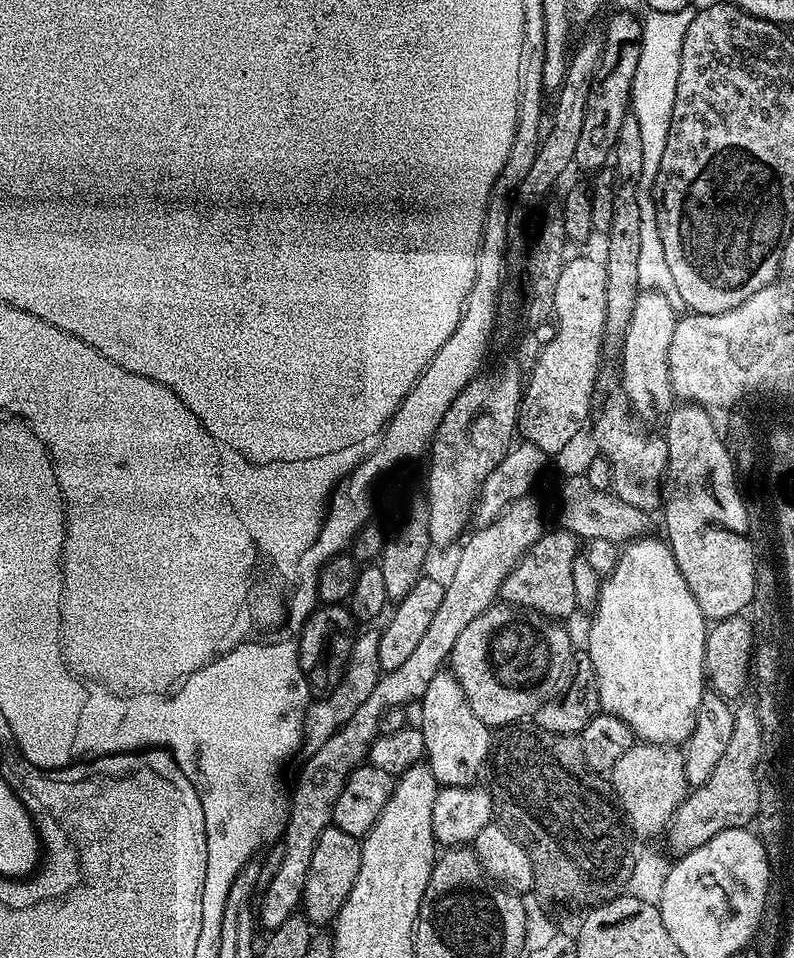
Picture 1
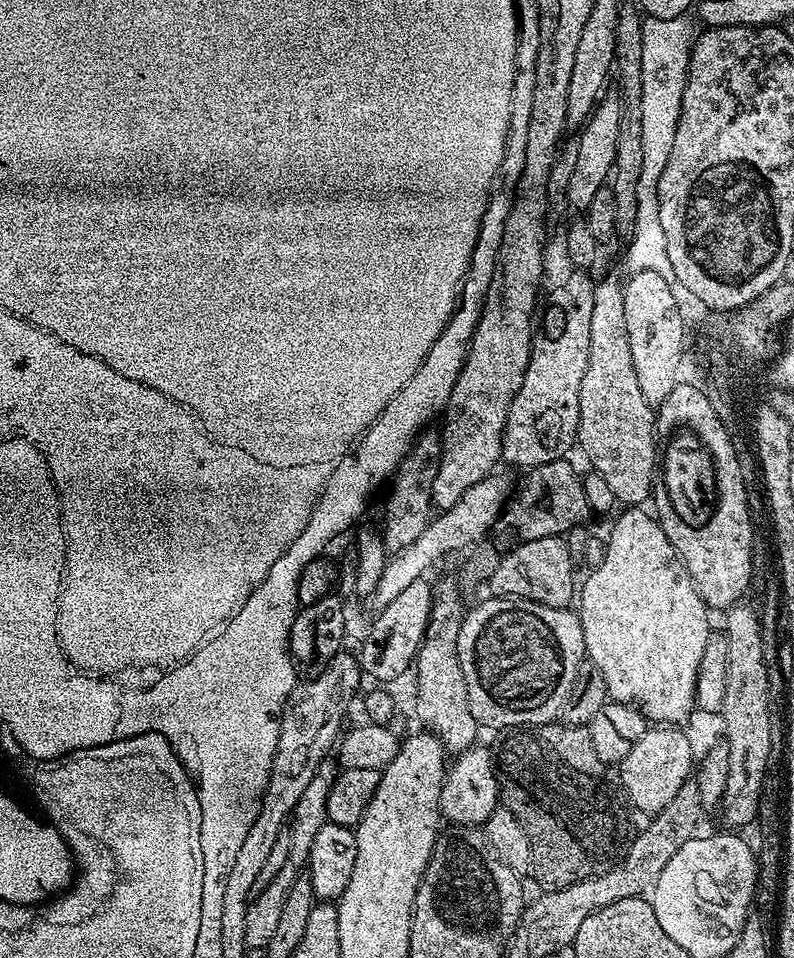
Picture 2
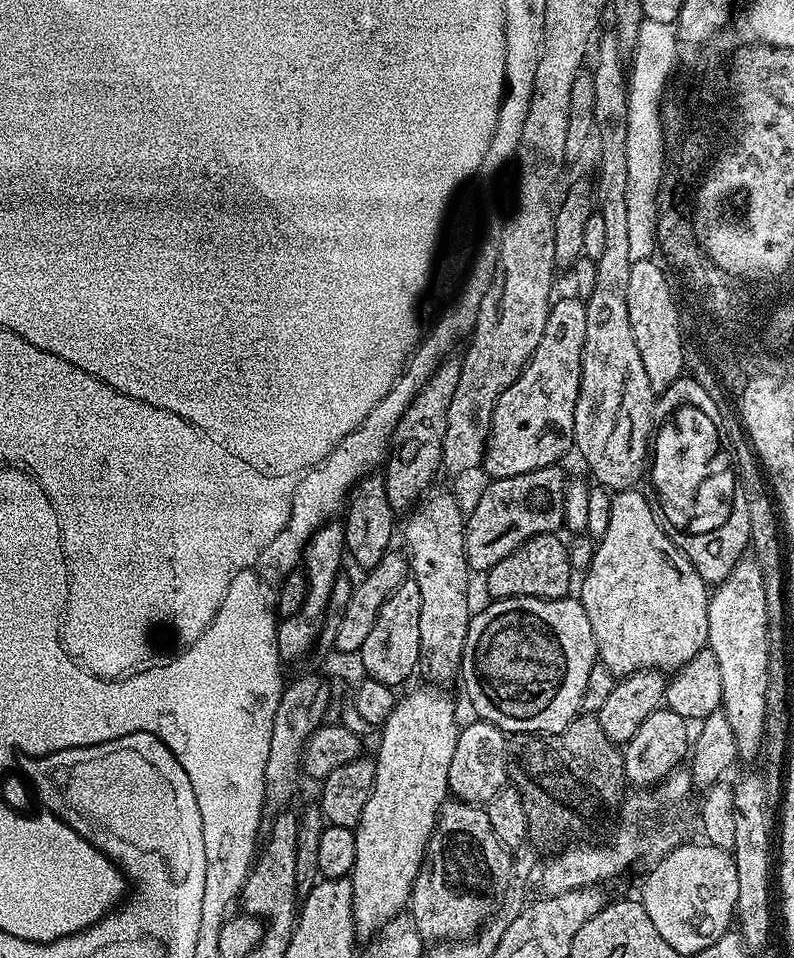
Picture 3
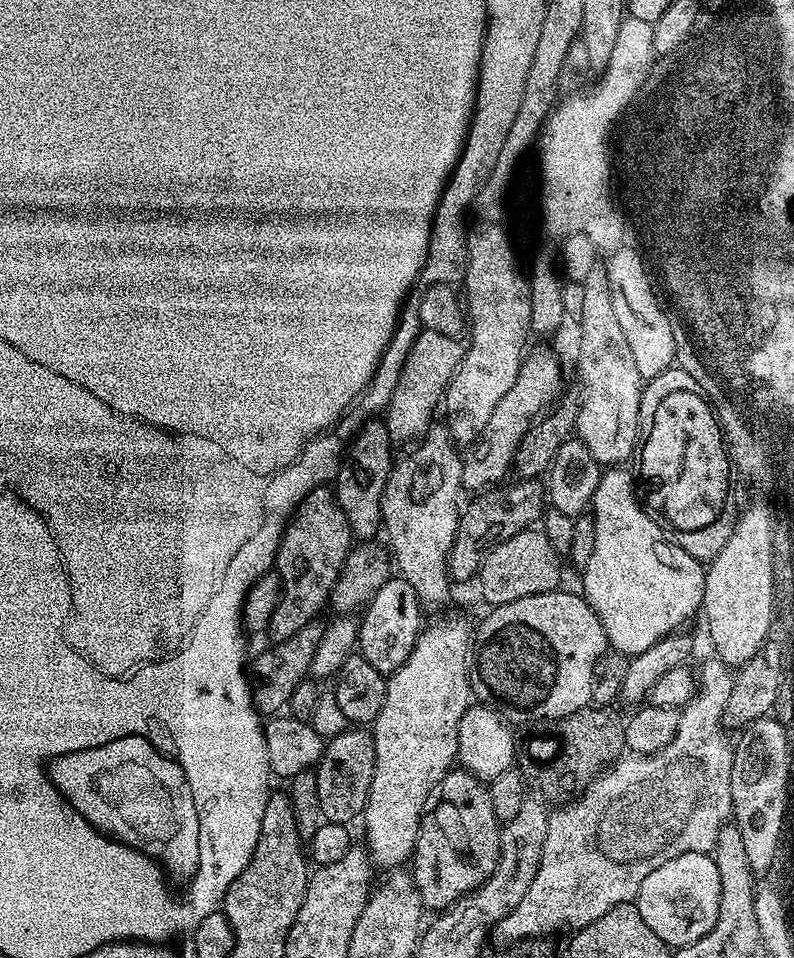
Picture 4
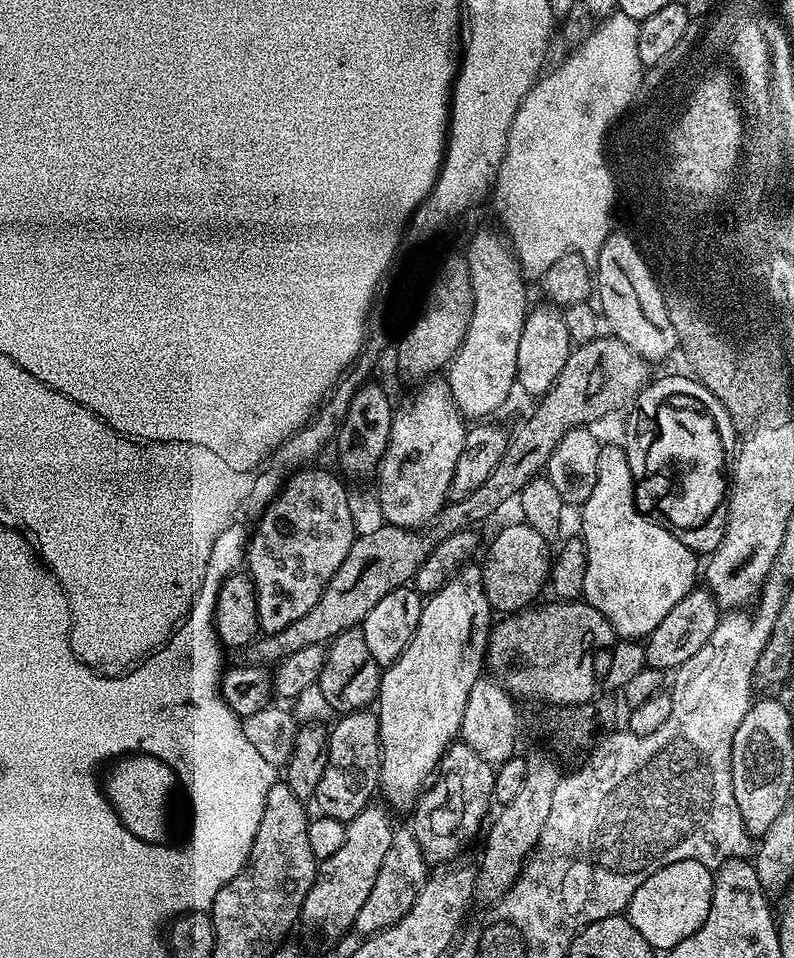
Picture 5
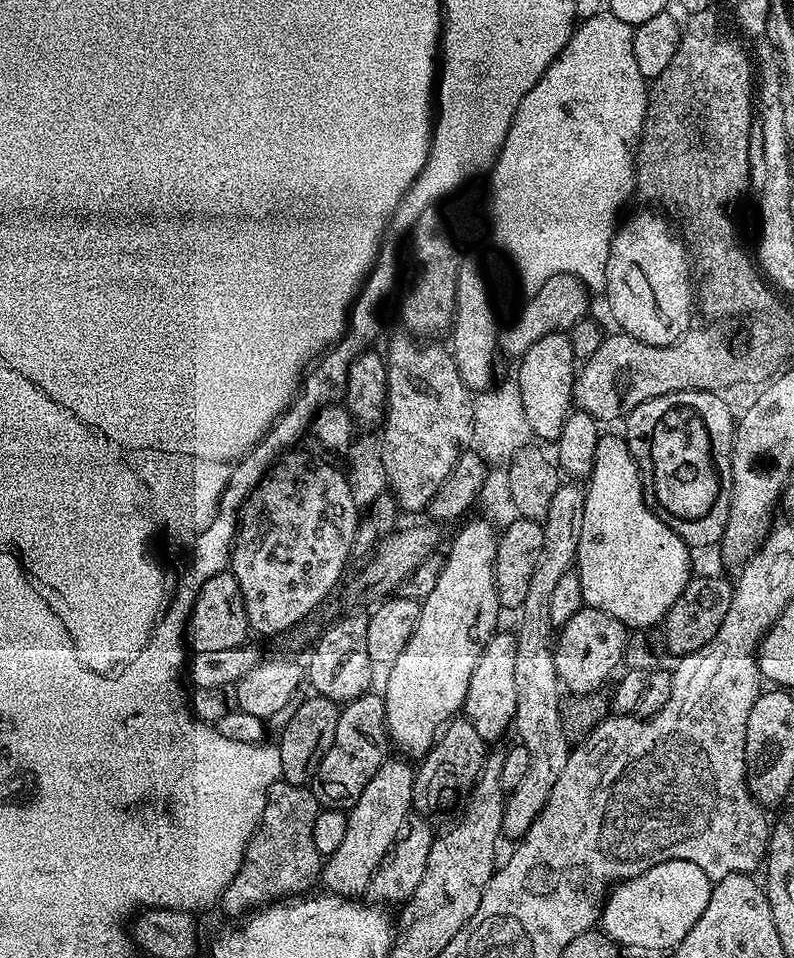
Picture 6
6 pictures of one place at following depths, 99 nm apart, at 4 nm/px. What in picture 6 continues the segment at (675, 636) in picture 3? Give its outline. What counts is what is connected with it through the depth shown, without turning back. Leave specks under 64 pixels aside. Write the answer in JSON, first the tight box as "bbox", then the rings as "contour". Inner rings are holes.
{"bbox":[574,434,689,630],"contour":[[[620,434],[601,435],[593,470],[584,488],[582,526],[574,563],[574,570],[582,582],[585,605],[610,614],[610,618],[618,618],[618,622],[622,622],[629,630],[648,630],[659,625],[689,582],[688,552],[689,545],[678,538],[670,526],[662,523],[644,501],[640,467],[630,454],[628,441]]]}

